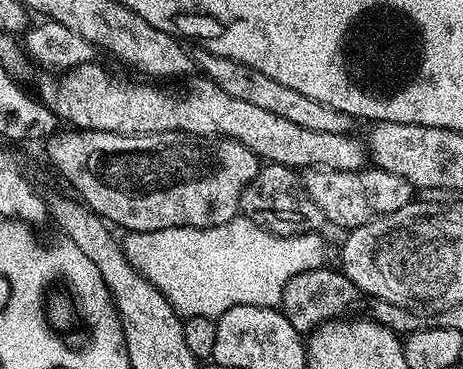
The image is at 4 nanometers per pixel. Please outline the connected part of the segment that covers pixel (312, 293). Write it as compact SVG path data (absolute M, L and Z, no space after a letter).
M323 266L306 270L305 273L298 273L286 282L279 307L290 322L290 326L294 326L294 330L302 334L311 334L328 320L339 320L348 313L363 314L369 320L377 320L379 324L385 324L391 332L397 334L409 334L421 329L422 321L415 316L417 313L413 309L394 306L373 296L362 298L354 282L350 282L350 278L346 278L343 271L333 268Z

